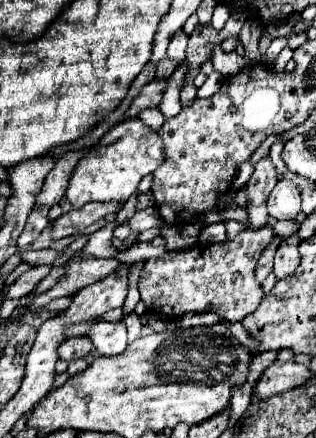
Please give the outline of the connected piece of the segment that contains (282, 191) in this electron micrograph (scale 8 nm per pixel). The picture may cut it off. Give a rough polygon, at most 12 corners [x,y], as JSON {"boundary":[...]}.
{"boundary":[[280,180],[268,198],[268,214],[294,220],[300,212],[300,190]]}

